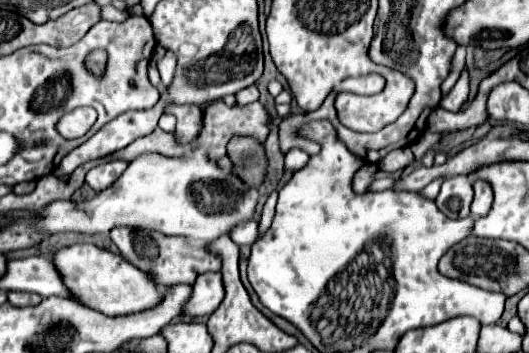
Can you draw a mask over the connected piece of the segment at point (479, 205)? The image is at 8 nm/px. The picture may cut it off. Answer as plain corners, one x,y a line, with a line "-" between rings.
475,181
473,189
475,189
475,199
473,199
473,205
471,205
471,217
479,219
479,217
485,217
491,209
493,189
489,189
489,185
485,185
483,181

